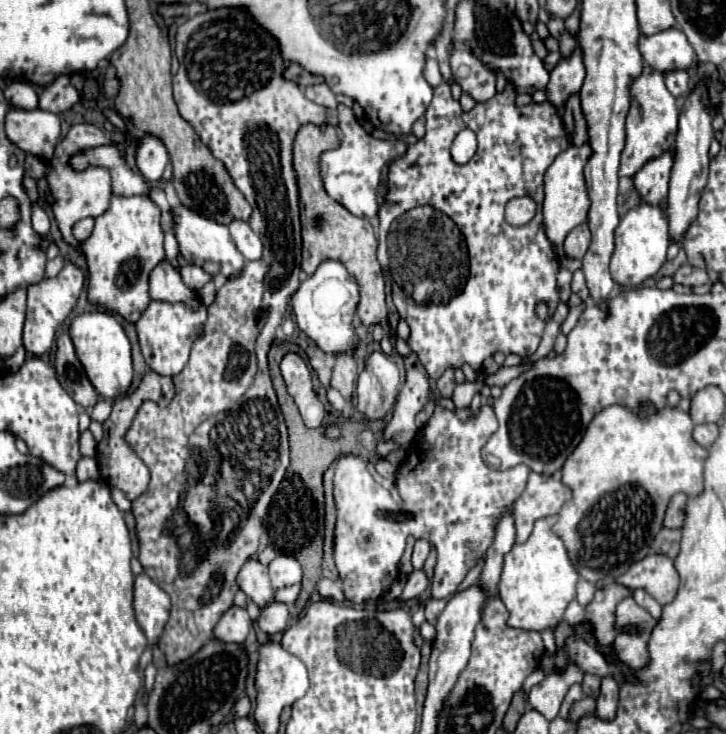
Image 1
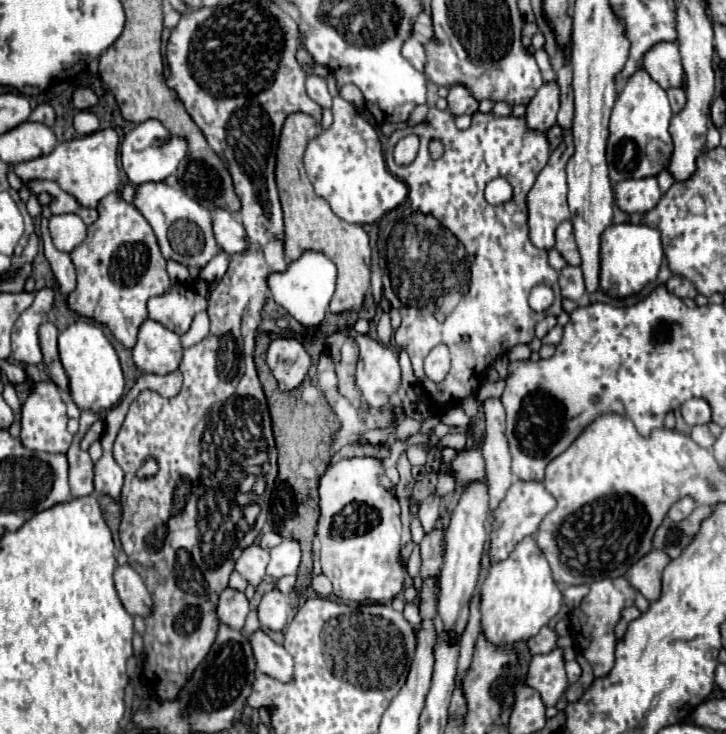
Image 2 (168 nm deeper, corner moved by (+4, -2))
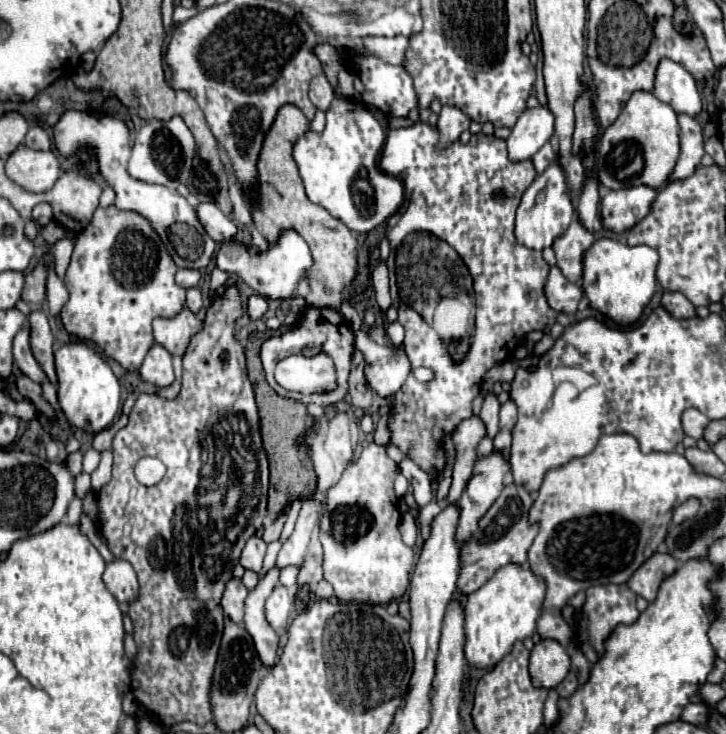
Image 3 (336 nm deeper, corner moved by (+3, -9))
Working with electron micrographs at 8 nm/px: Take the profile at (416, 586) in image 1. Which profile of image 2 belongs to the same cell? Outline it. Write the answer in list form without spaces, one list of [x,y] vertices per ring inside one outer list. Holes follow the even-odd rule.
[[[433,528],[429,534],[423,536],[419,546],[421,546],[421,558],[423,558],[419,576],[427,578],[427,576],[439,574],[439,570],[443,566],[443,546],[445,546],[443,530],[441,528]]]

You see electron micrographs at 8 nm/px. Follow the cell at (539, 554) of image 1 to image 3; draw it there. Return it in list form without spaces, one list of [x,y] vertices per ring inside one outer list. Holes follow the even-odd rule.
[[[510,563],[494,573],[480,589],[466,597],[466,659],[472,667],[492,667],[512,651],[516,641],[536,635],[536,621],[542,615],[546,581],[530,567]]]

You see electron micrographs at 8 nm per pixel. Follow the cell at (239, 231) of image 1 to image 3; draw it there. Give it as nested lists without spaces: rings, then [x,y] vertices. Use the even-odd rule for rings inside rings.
[[[200,203],[196,207],[198,219],[204,225],[206,233],[216,241],[216,243],[230,243],[236,237],[236,223],[224,215],[214,203]]]

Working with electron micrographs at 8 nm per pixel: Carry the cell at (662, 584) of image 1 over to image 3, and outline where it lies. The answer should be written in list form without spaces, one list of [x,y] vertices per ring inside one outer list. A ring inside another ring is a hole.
[[[654,553],[628,579],[628,587],[636,595],[640,595],[648,603],[652,603],[656,599],[656,593],[658,593],[658,587],[660,587],[662,579],[666,579],[668,575],[672,575],[676,571],[676,567],[678,567],[678,561],[676,559],[670,559],[670,555],[666,555],[666,553]]]

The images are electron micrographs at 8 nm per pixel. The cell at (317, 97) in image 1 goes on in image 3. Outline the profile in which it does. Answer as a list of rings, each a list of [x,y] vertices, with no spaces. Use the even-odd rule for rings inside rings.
[[[316,75],[316,77],[310,81],[310,91],[308,91],[308,95],[310,95],[310,101],[312,101],[318,109],[326,111],[326,109],[330,107],[332,99],[334,99],[334,89],[332,89],[332,85],[326,81],[324,75]]]

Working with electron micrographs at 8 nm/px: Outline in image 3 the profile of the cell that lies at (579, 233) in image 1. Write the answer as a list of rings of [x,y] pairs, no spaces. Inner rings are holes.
[[[572,219],[570,227],[554,241],[552,249],[558,259],[558,267],[564,273],[566,279],[572,283],[582,285],[582,273],[584,273],[584,253],[594,243],[594,235],[582,227],[578,219]]]

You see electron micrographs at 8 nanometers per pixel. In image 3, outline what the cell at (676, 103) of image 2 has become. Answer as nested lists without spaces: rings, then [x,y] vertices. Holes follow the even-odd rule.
[[[680,113],[678,125],[680,125],[680,157],[668,181],[686,179],[688,175],[692,175],[694,167],[700,165],[700,159],[704,155],[704,137],[700,123],[694,117]]]

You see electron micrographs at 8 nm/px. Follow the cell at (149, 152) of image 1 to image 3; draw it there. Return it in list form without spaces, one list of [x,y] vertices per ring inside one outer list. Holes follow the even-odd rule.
[[[172,117],[170,121],[150,121],[146,123],[132,145],[132,155],[128,161],[130,177],[144,181],[144,183],[158,183],[168,189],[176,189],[178,185],[186,183],[192,171],[192,157],[194,157],[194,137],[186,123],[180,117]]]

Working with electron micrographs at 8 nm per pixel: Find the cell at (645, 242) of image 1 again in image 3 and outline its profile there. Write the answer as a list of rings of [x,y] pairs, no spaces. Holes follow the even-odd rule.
[[[608,237],[596,239],[590,251],[586,251],[584,293],[594,309],[608,315],[618,325],[630,325],[640,319],[644,307],[656,291],[656,265],[658,253],[648,245],[630,247]]]

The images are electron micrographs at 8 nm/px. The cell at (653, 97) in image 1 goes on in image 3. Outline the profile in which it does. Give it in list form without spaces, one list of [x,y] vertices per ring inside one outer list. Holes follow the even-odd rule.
[[[634,91],[618,119],[604,129],[598,145],[598,179],[608,189],[648,185],[658,189],[666,183],[680,153],[678,121],[670,105],[648,91]]]

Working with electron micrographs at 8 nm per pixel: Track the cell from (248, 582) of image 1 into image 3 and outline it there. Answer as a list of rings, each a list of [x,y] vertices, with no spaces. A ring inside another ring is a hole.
[[[254,535],[254,539],[250,539],[242,551],[242,557],[240,557],[240,565],[248,571],[254,571],[258,573],[262,569],[262,561],[264,561],[264,555],[266,555],[266,543]]]

